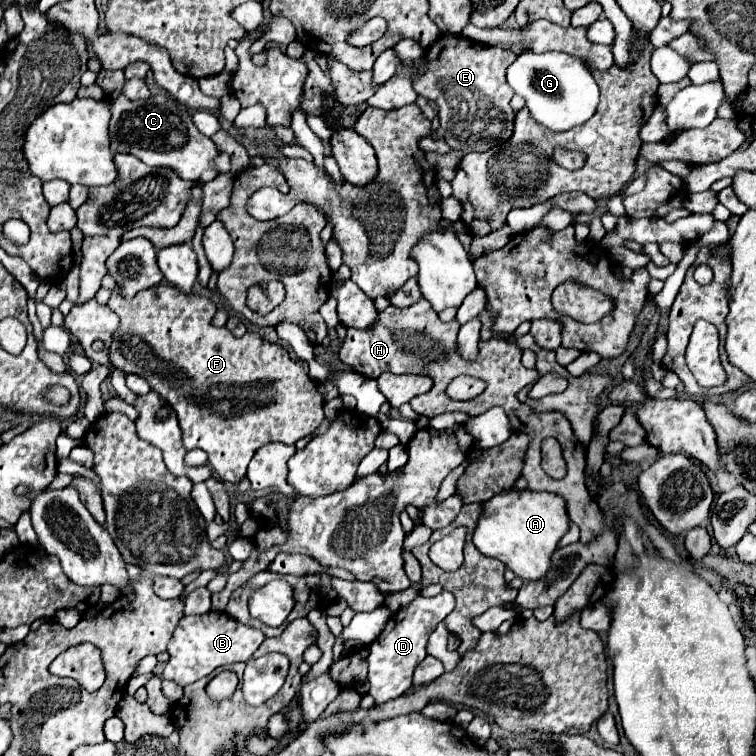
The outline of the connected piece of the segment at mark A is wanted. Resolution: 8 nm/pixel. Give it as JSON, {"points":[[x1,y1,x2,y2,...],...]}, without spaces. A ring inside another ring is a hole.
{"points":[[510,488,484,504,472,542,488,558,506,564,522,580,540,580,550,570,550,556,568,530,564,500,552,492]]}

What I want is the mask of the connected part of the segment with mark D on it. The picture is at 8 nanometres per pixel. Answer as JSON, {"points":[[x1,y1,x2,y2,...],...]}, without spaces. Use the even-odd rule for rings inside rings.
{"points":[[440,592,434,598,414,598,406,608,394,612,386,622,378,640,370,646,368,656,368,680,370,680,370,694,374,696,376,704,384,704,408,692,412,686,412,674,416,666,426,658,426,642,428,636,436,630,436,626,452,612,454,596,452,592]]}

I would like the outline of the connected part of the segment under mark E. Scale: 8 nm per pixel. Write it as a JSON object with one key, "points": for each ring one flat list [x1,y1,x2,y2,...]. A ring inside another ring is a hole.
{"points":[[440,36,432,48,428,48,428,54,424,56,426,72,422,76,416,76,414,90,438,104,438,118,440,118,440,130,446,140,446,144,452,150,460,150,464,154,470,152,488,152,494,146,506,144,514,130,514,116,516,112,510,106,512,100,512,88,506,82,506,68,516,60,516,52,504,46,486,46,480,42,472,42,468,38,460,36]]}

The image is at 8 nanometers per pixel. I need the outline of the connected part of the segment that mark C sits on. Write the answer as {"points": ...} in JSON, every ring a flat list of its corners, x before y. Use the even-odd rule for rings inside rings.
{"points":[[120,94,118,98,114,98,110,102,110,126,108,126,108,134,110,134,110,144,112,144,112,152,124,152,124,154,132,154,136,156,140,162,144,162,146,166,154,166,154,168,170,168,174,170,180,178,184,180,192,180,192,182,208,182,216,178,216,166,214,166,214,158,218,154,214,142,206,136,202,136,200,132,196,132,194,124,192,124,192,114,188,112,188,108,184,108,180,102,176,102,174,98,166,96,166,94,154,94,146,100,128,100,124,94]]}

